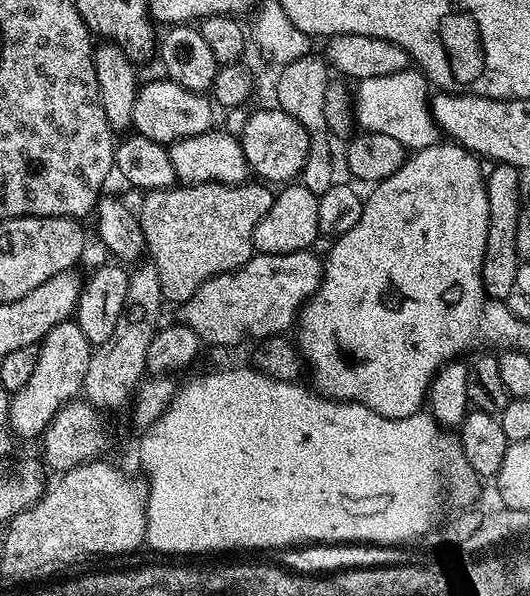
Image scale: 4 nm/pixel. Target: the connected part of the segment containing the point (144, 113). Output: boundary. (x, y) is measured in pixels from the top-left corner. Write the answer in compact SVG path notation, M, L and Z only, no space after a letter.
M165 77L155 81L144 81L140 85L137 100L133 104L131 126L134 133L149 140L170 144L212 129L216 125L215 113L216 107L206 93L198 94L189 88L181 88L181 84Z

